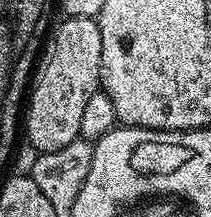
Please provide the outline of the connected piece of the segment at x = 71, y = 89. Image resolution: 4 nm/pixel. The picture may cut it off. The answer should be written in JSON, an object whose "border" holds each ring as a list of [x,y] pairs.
{"border":[[[65,17],[56,26],[56,31],[48,38],[44,51],[39,52],[34,73],[30,78],[30,93],[26,98],[26,118],[28,114],[28,142],[40,154],[58,152],[66,144],[80,138],[82,111],[90,101],[90,96],[98,92],[100,86],[100,65],[102,64],[102,32],[98,32],[96,18]]]}

